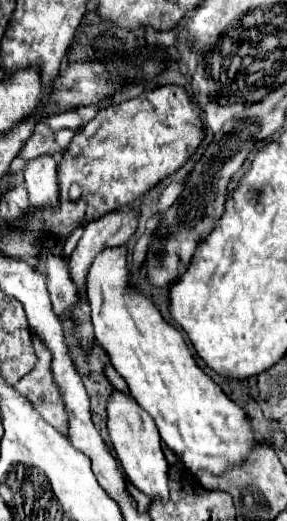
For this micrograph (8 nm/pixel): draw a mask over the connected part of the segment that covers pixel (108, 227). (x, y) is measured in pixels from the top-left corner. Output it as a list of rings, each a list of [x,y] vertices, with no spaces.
[[[129,206],[129,210],[119,210],[113,214],[105,214],[95,222],[89,222],[83,230],[83,236],[69,258],[69,274],[73,284],[77,286],[77,294],[83,300],[87,296],[87,272],[99,252],[105,248],[115,248],[125,244],[137,228],[137,210]]]

